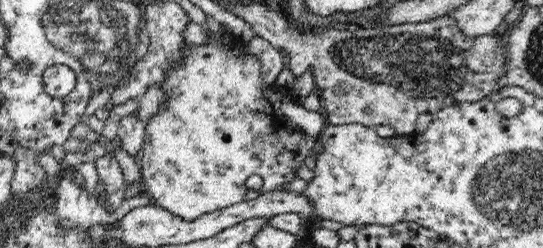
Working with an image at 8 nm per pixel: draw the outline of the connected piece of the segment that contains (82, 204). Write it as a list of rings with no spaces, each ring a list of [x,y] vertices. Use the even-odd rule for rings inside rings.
[[[73,168],[65,169],[62,176],[55,181],[57,226],[65,230],[87,229],[97,223],[115,223],[133,208],[153,203],[147,193],[142,190],[135,197],[124,199],[121,207],[111,213],[99,205],[95,197],[89,197],[87,190],[78,187],[73,182],[73,172]]]

